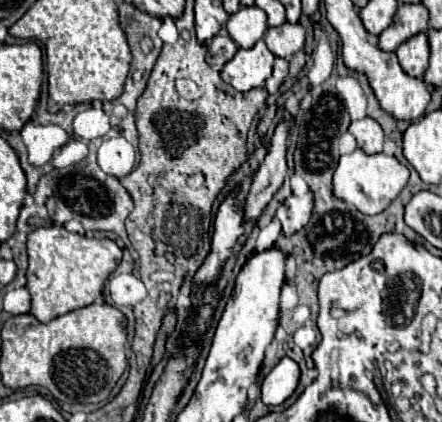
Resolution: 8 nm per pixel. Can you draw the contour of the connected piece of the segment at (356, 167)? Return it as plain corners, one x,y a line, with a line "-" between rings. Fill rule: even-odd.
356,149
354,153
340,157
338,169
334,171
332,179
332,193
342,201
352,203
364,215
378,215
400,195
406,183
408,183
408,169
402,163
398,163
396,157
384,153
366,155
364,151

